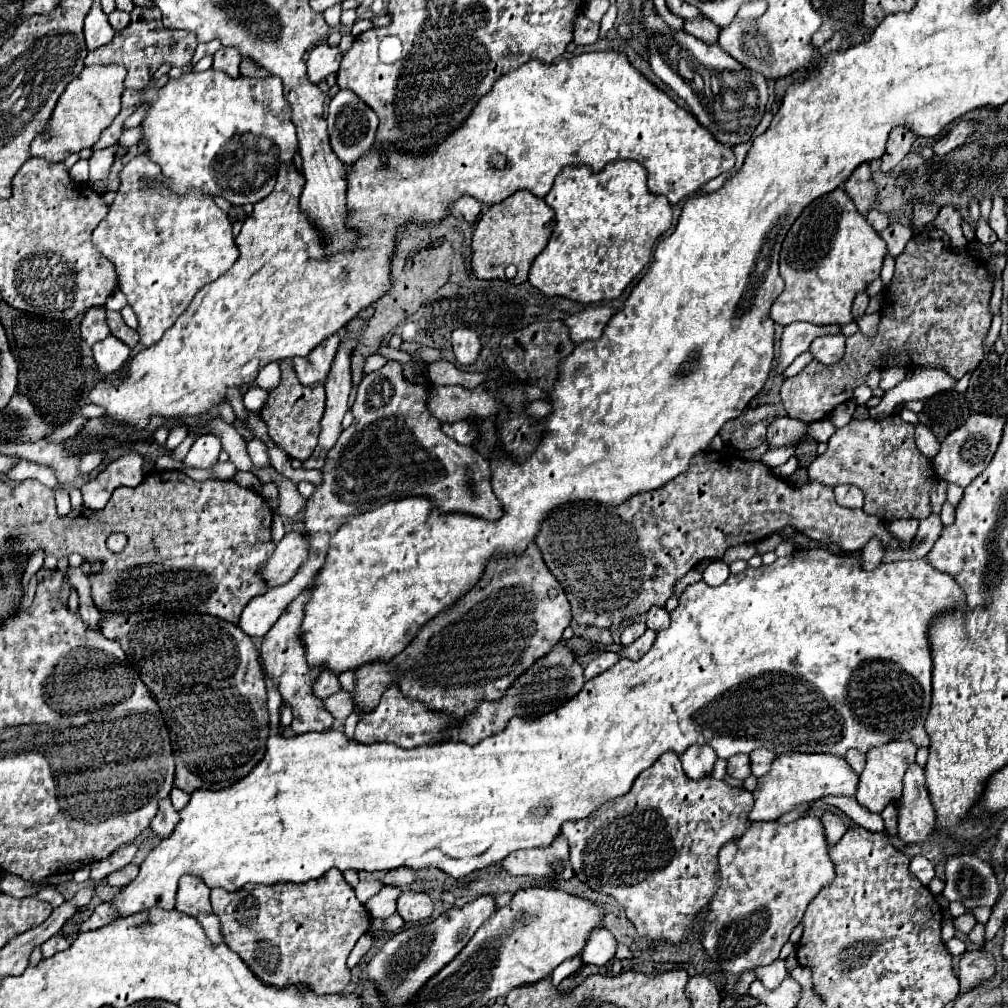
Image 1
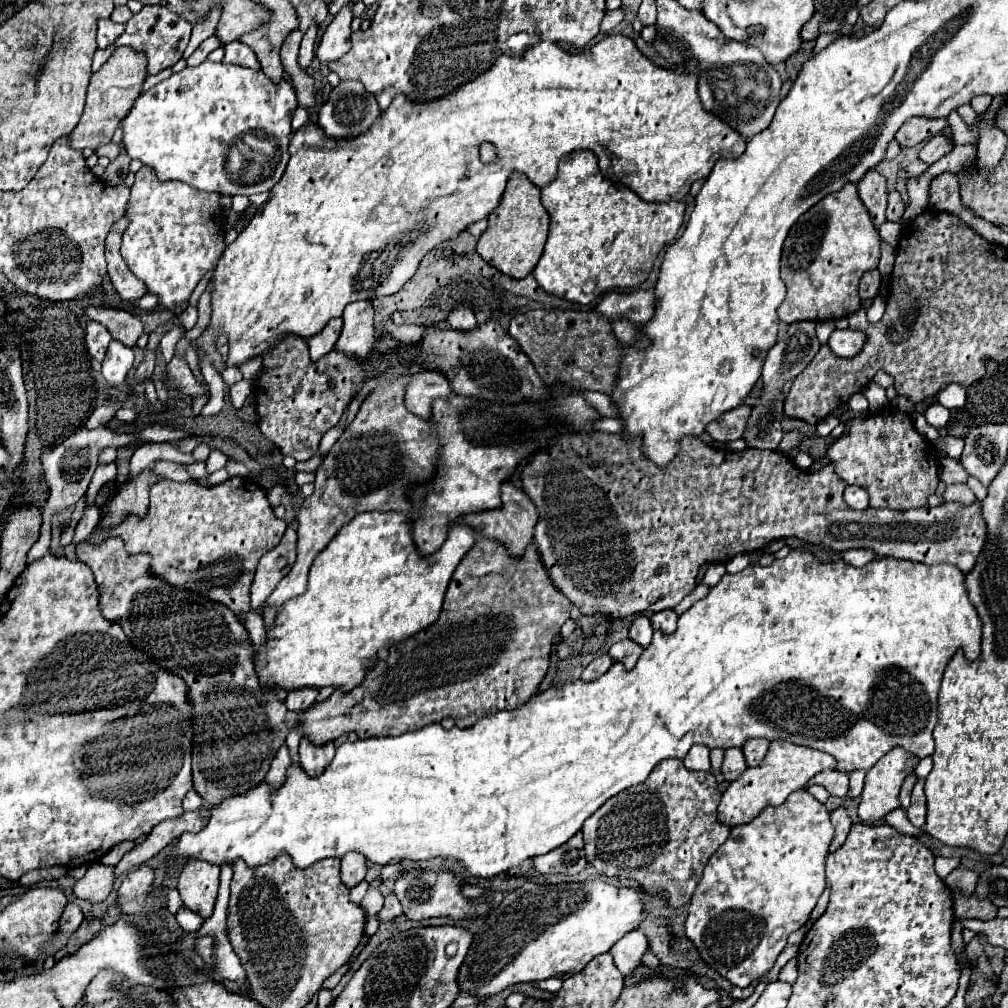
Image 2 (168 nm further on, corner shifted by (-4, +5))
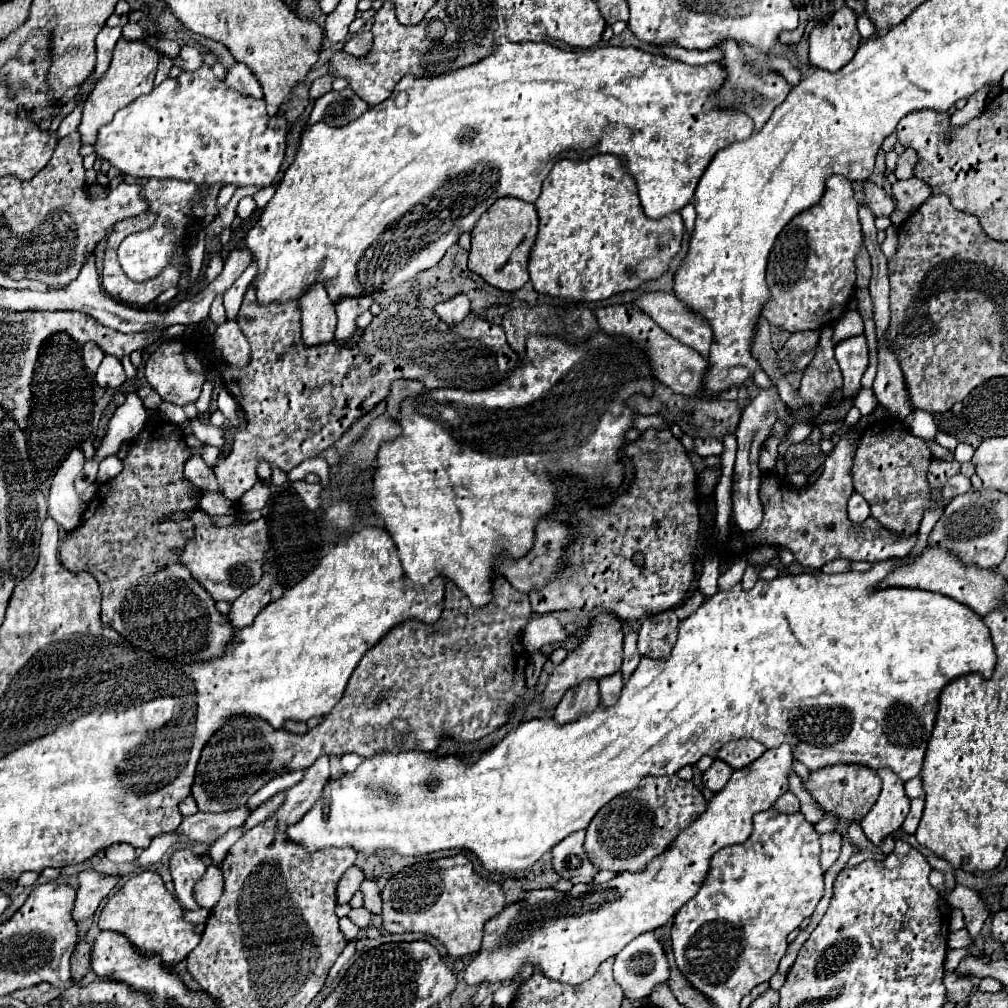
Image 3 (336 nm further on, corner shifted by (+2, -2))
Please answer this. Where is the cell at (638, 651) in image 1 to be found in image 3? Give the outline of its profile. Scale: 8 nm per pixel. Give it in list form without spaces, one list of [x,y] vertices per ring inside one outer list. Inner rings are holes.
[[[620,672],[614,674],[614,676],[602,678],[598,684],[600,684],[600,706],[612,706],[612,704],[616,704],[616,700],[620,698],[622,686],[624,686]]]

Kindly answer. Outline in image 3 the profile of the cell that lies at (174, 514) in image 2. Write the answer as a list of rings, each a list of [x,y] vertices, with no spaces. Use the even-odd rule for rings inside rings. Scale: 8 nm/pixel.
[[[202,510],[192,512],[190,518],[196,524],[196,538],[186,542],[186,548],[180,554],[180,562],[194,574],[194,578],[208,590],[214,600],[234,602],[244,590],[260,582],[262,558],[268,550],[264,518],[248,524],[232,524],[228,528],[216,528]]]

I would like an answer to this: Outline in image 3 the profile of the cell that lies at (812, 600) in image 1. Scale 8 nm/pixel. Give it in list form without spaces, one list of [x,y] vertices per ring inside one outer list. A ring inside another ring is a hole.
[[[884,560],[874,564],[868,572],[842,572],[842,574],[800,574],[800,576],[782,576],[774,578],[770,582],[758,580],[756,586],[750,592],[744,592],[742,586],[734,586],[730,592],[722,590],[710,598],[686,620],[680,622],[678,630],[678,642],[672,648],[672,654],[668,660],[652,660],[642,658],[638,670],[632,674],[628,684],[622,690],[622,696],[618,702],[610,708],[598,706],[592,714],[582,716],[580,720],[572,724],[558,726],[552,716],[536,718],[530,722],[520,724],[516,730],[508,732],[498,744],[494,744],[488,752],[484,752],[478,762],[468,764],[460,756],[430,756],[420,750],[402,750],[398,754],[384,752],[376,754],[372,758],[364,758],[364,762],[352,772],[344,774],[340,780],[330,780],[330,784],[324,790],[322,800],[316,802],[316,806],[294,826],[288,828],[288,836],[292,842],[306,846],[308,852],[316,852],[320,848],[328,846],[354,846],[356,852],[364,854],[376,854],[380,850],[396,850],[402,856],[422,856],[436,850],[448,850],[448,848],[464,848],[472,850],[482,866],[494,874],[502,874],[506,870],[522,870],[530,868],[544,852],[554,848],[558,842],[562,842],[566,836],[570,836],[576,830],[582,830],[590,824],[594,814],[612,798],[618,794],[634,790],[644,776],[664,776],[664,774],[676,774],[682,766],[690,764],[694,766],[700,756],[716,756],[716,752],[730,740],[740,738],[754,738],[762,742],[766,748],[776,748],[782,742],[792,744],[794,756],[804,762],[810,770],[828,766],[828,764],[860,764],[870,768],[892,768],[904,782],[918,776],[922,770],[922,760],[926,752],[926,744],[930,740],[934,718],[938,714],[938,698],[946,684],[952,680],[966,676],[970,672],[982,674],[986,680],[994,672],[996,664],[996,652],[990,638],[990,632],[982,618],[972,612],[972,608],[936,592],[926,590],[914,590],[914,588],[884,588],[874,590],[874,584],[880,582],[888,572],[894,570],[894,560]],[[864,720],[876,720],[874,730],[866,730],[862,724]],[[324,800],[330,800],[330,818],[322,818],[322,806]]]

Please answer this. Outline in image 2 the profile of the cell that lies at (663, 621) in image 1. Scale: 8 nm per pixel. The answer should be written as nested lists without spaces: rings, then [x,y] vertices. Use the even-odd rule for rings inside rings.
[[[666,609],[666,611],[658,611],[652,615],[652,625],[654,625],[654,629],[658,629],[662,633],[674,633],[676,619],[678,619],[678,615],[672,609]]]

